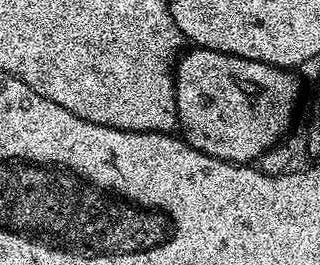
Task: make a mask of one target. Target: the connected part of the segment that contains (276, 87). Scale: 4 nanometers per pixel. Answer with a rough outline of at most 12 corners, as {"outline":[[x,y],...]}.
{"outline":[[204,47],[175,64],[182,138],[254,164],[291,123],[290,70]]}

